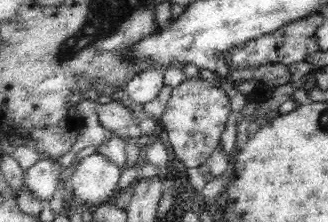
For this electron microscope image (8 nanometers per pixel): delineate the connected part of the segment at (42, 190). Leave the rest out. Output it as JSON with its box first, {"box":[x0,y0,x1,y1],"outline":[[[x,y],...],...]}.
{"box":[24,159,59,201],"outline":[[[51,159],[39,160],[26,170],[24,187],[43,201],[48,201],[55,195],[58,185],[59,171],[56,162]]]}

